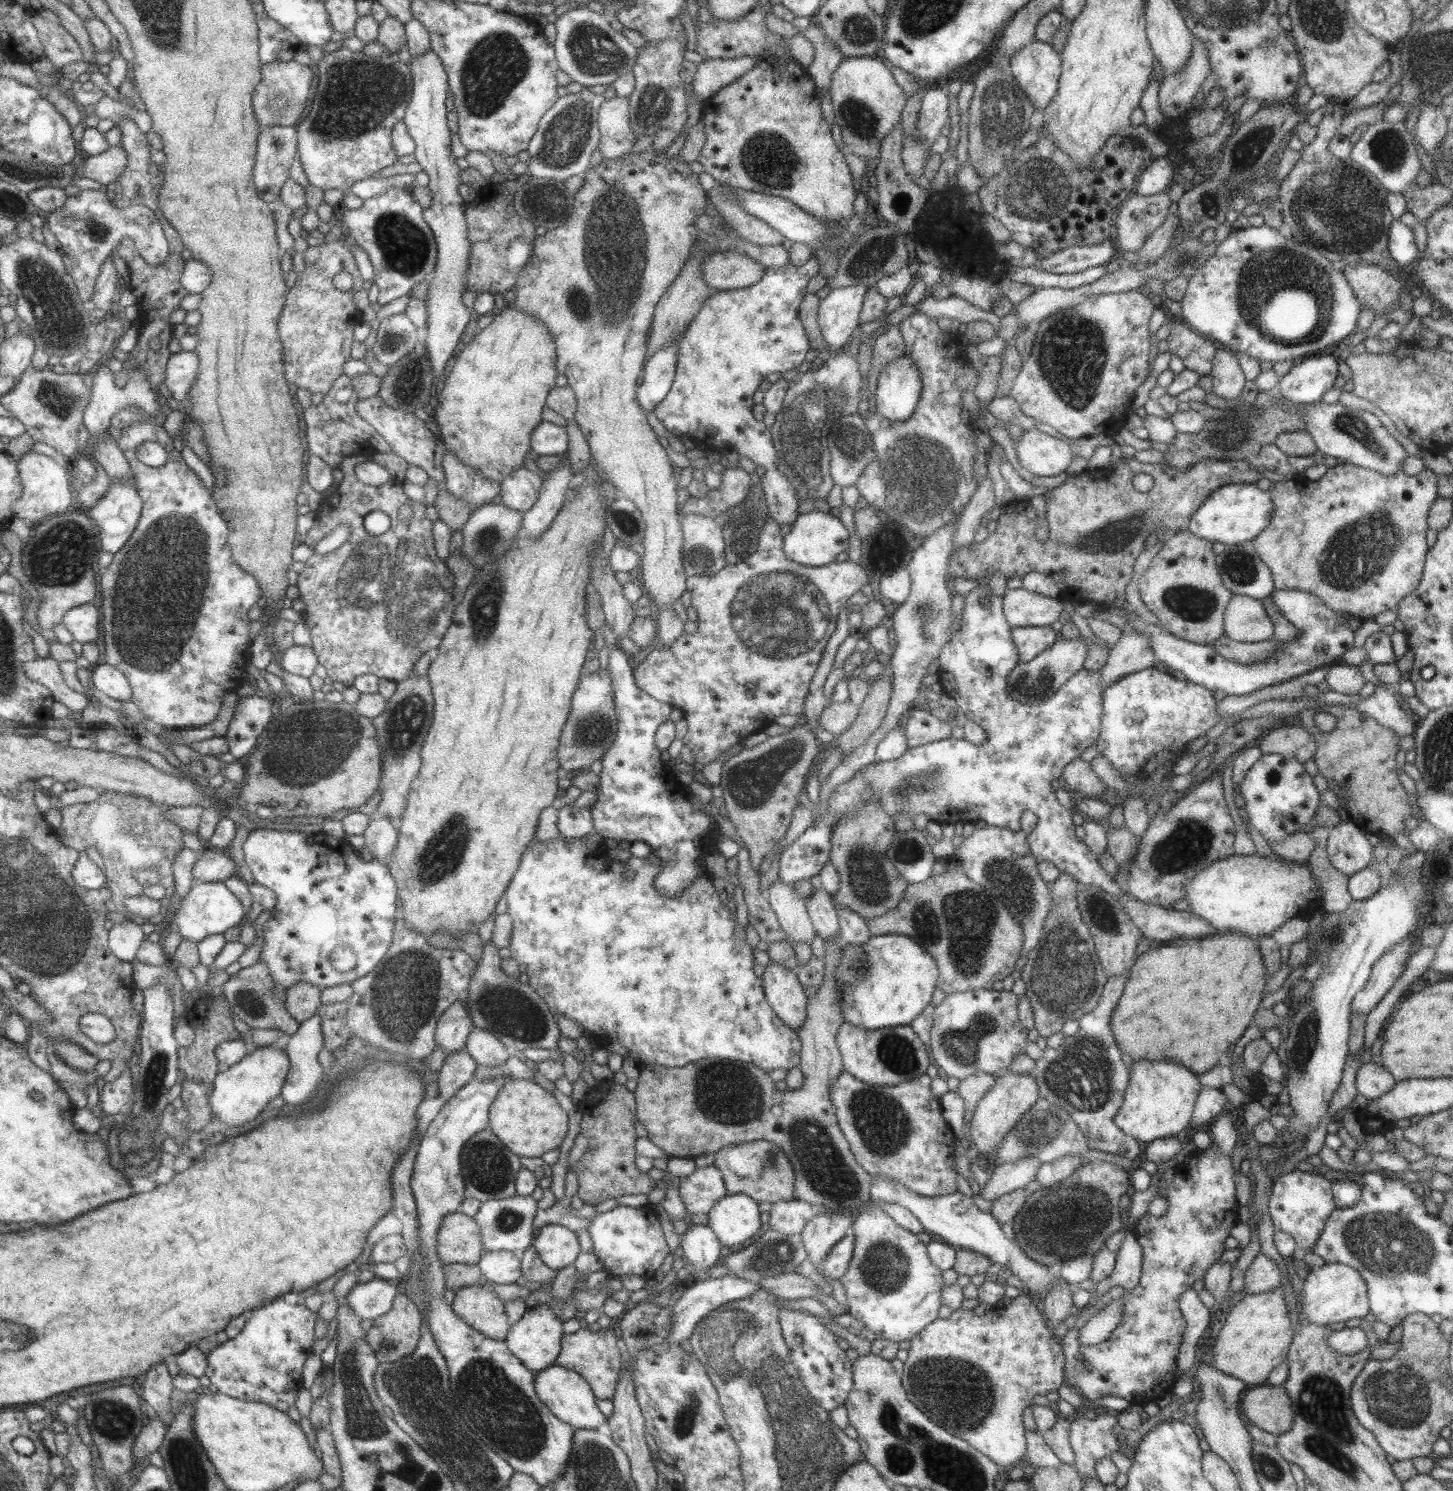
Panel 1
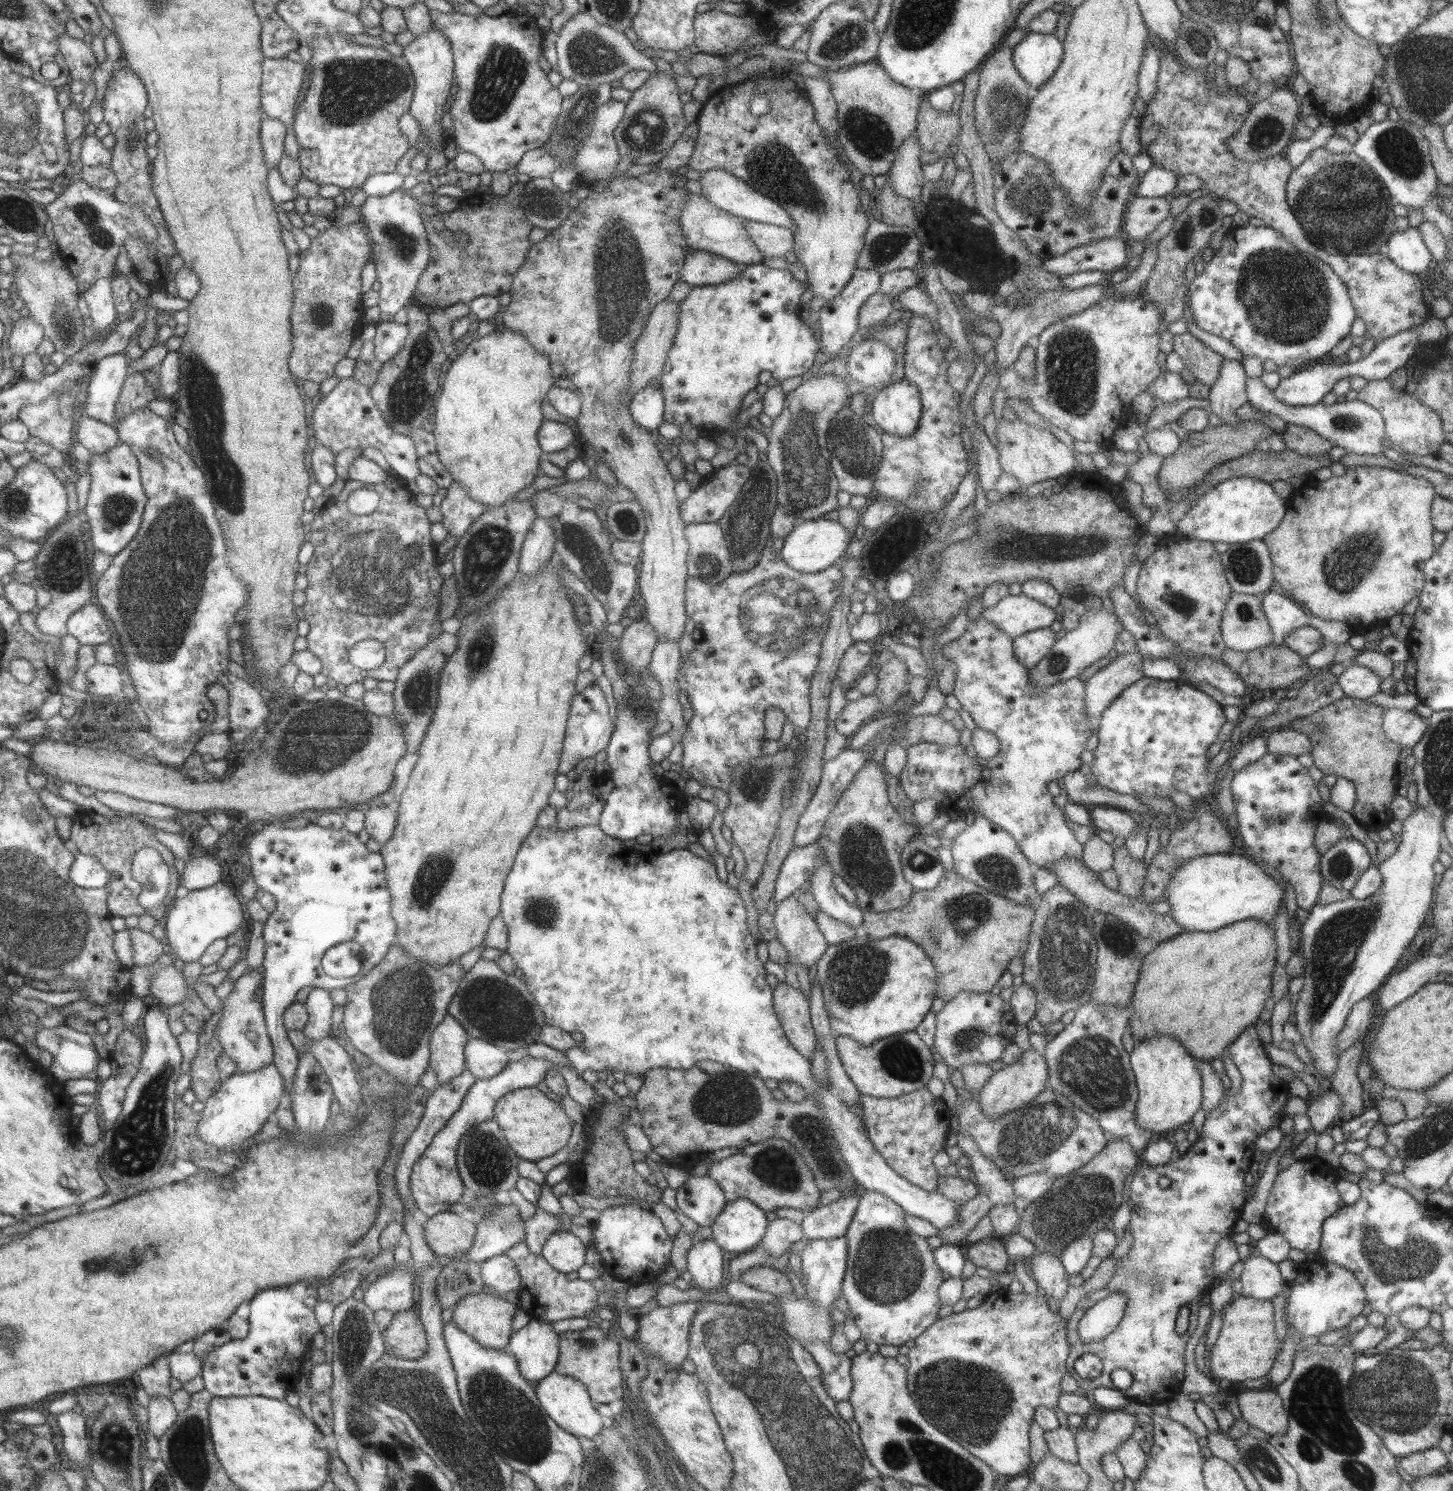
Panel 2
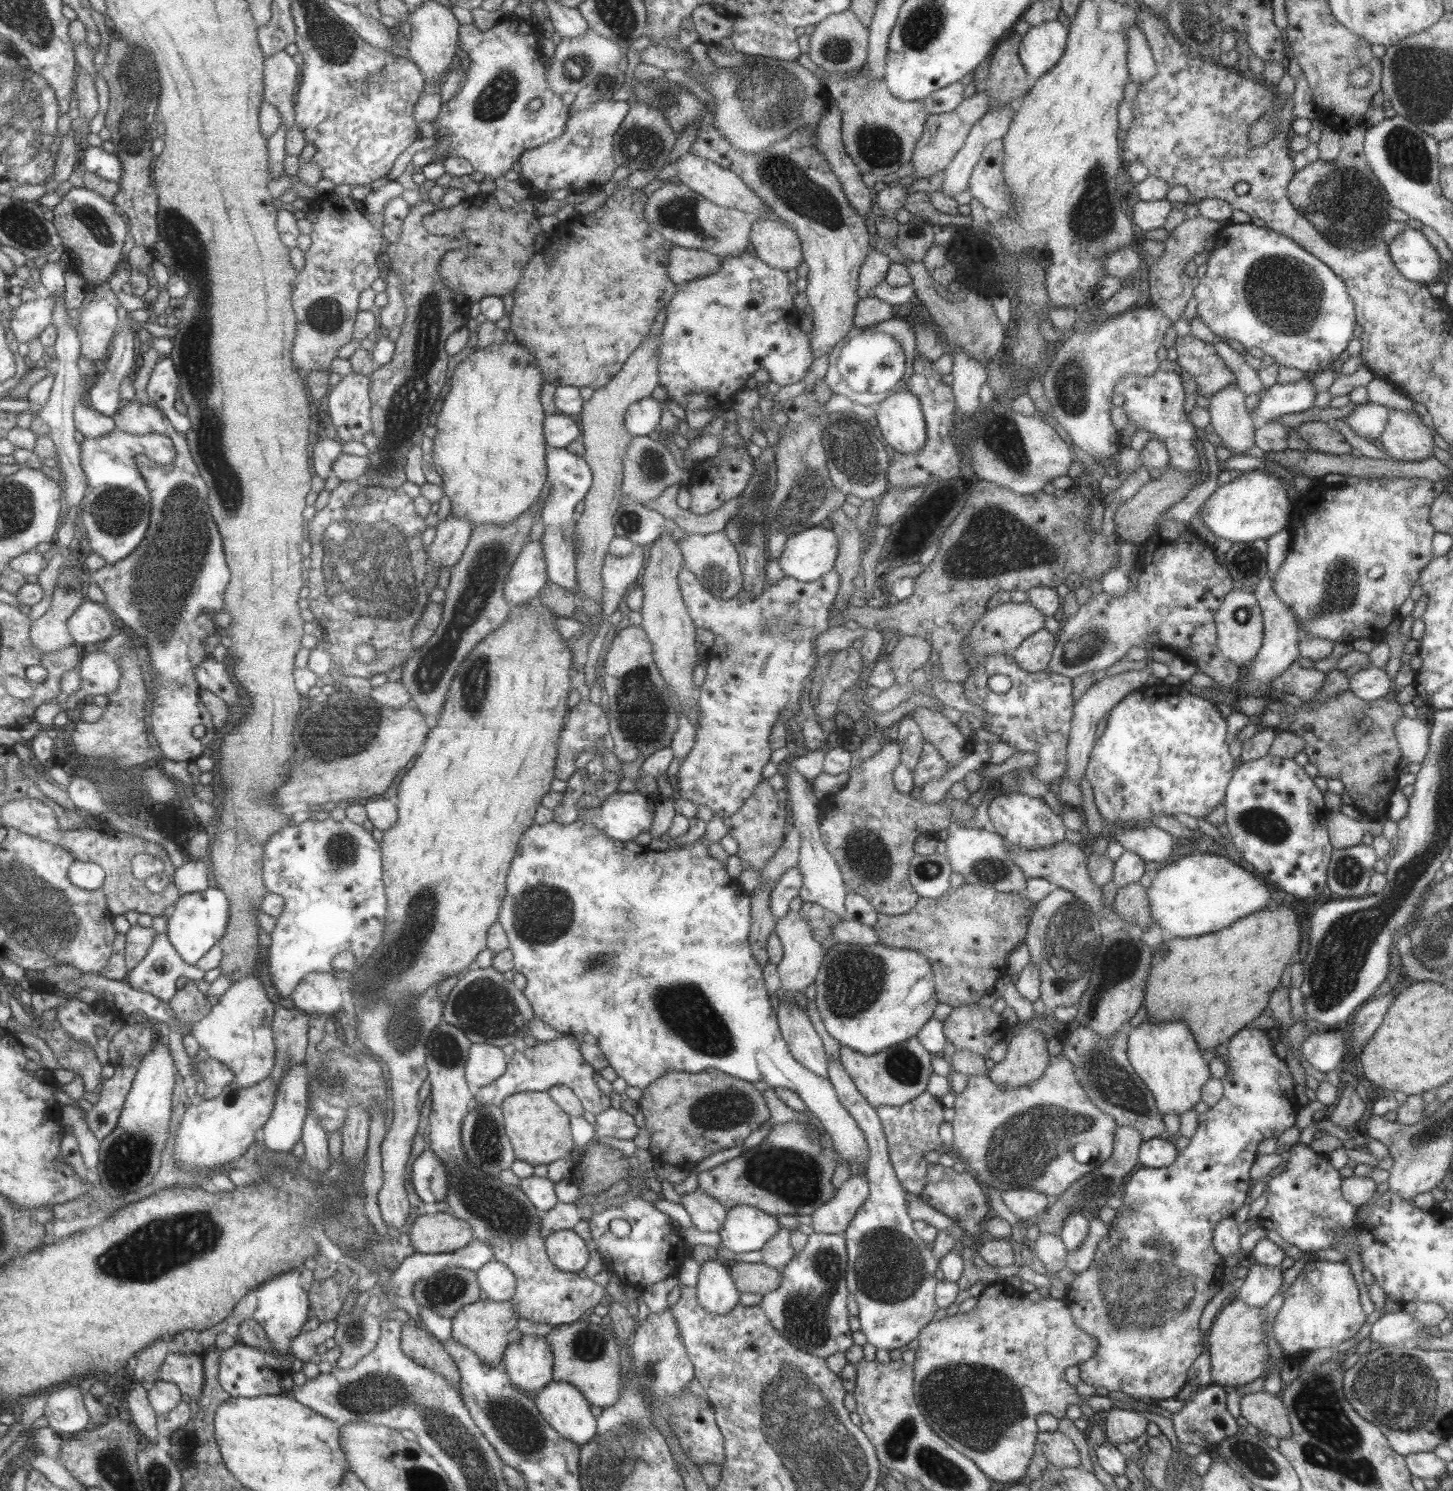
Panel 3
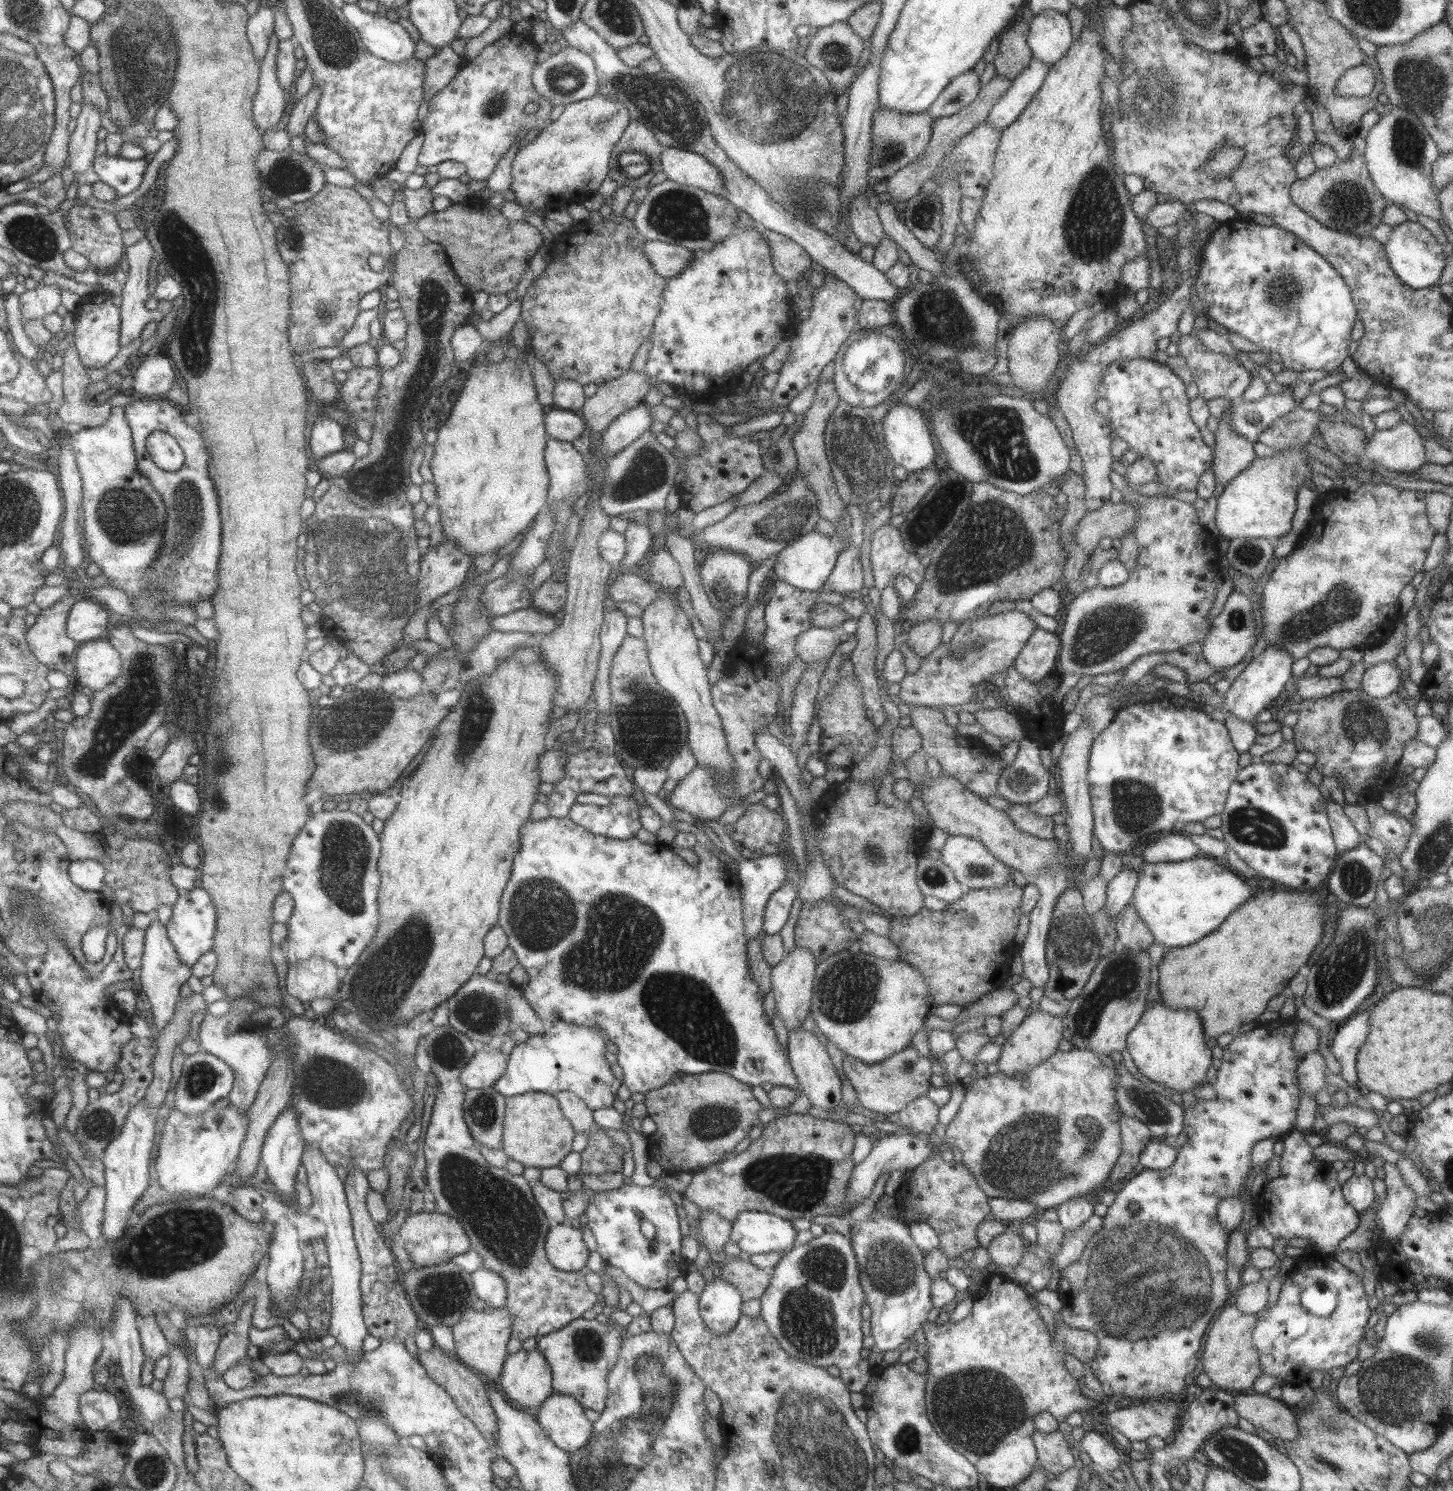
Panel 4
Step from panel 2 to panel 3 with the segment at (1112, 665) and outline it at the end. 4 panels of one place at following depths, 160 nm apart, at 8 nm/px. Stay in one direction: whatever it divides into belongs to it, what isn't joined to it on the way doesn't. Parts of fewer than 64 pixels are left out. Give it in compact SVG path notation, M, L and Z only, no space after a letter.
M1149 668L1144 670L1125 670L1117 675L1107 676L1105 675L1100 680L1093 682L1087 690L1084 690L1083 696L1074 702L1072 710L1072 719L1070 722L1070 733L1068 745L1066 748L1067 770L1063 777L1067 777L1069 781L1079 785L1079 778L1084 774L1086 769L1091 749L1095 742L1095 728L1097 728L1097 722L1107 716L1107 712L1111 708L1115 707L1127 694L1130 694L1132 690L1145 686L1152 680L1151 671Z

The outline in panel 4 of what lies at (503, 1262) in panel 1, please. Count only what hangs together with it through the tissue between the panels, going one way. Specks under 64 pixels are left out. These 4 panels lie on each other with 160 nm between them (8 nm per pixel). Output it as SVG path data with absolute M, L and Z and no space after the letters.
M483 1266L470 1273L475 1294L487 1307L503 1307L506 1303L506 1284L499 1273Z

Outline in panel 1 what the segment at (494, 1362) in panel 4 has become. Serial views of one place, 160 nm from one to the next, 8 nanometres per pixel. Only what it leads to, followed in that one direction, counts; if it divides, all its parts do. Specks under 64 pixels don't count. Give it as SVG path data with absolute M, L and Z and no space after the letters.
M471 1285L456 1291L450 1307L477 1332L493 1340L504 1340L510 1325L507 1324L503 1303L489 1285Z

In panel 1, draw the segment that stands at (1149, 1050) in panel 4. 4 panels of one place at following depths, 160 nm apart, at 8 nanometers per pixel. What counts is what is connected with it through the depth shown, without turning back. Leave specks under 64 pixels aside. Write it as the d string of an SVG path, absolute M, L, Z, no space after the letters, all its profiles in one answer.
M1137 1060L1123 1093L1123 1102L1119 1105L1113 1124L1125 1135L1131 1136L1145 1145L1152 1140L1165 1137L1183 1137L1189 1128L1195 1099L1201 1089L1198 1077L1187 1072L1184 1066L1153 1066L1151 1062Z

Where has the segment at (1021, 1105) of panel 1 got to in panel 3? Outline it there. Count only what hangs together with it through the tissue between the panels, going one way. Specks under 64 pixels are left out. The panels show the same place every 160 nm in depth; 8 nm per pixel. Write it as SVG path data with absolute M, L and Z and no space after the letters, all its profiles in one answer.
M1026 1028L1021 1030L1017 1036L1011 1036L1006 1040L1007 1048L1001 1062L994 1063L988 1070L987 1076L1001 1090L1015 1090L1021 1086L1029 1086L1032 1082L1039 1080L1049 1064L1049 1053L1047 1053L1047 1039L1038 1030Z

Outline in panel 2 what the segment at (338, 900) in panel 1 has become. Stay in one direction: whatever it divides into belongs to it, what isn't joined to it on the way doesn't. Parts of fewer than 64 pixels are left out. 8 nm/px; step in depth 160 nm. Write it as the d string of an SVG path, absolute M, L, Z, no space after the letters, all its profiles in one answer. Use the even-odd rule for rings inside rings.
M269 823L257 828L257 832L248 838L246 844L253 879L260 889L273 894L278 903L277 910L271 913L264 924L266 955L262 967L265 977L261 997L268 1032L275 1045L274 1063L286 1078L287 1092L293 1088L296 1081L299 1051L289 1039L285 1028L285 1015L286 1010L297 1000L297 992L307 986L325 990L341 986L346 988L347 984L354 984L373 970L395 944L395 922L390 914L391 898L387 890L384 862L379 858L379 854L369 854L367 848L357 842L355 835L347 832L344 826L333 829L311 823L303 828L292 828ZM349 940L360 944L363 954L361 971L345 980L327 977L322 964L326 952L332 946Z

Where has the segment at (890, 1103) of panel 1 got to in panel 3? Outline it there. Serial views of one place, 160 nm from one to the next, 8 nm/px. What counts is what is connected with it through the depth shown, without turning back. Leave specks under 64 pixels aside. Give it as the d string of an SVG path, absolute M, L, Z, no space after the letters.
M927 1091L921 1092L913 1100L899 1106L881 1105L874 1108L878 1114L882 1131L886 1138L888 1159L892 1164L897 1181L906 1192L918 1195L925 1186L925 1172L928 1162L924 1154L932 1150L944 1150L937 1128L943 1122L943 1105L938 1098Z

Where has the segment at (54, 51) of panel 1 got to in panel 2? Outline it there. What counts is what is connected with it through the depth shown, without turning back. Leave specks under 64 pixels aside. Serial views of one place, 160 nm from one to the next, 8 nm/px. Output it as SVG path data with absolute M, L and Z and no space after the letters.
M63 33L60 34L58 43L59 50L71 70L72 79L82 81L84 88L93 83L93 73L97 70L98 62L93 48L85 38L73 38Z

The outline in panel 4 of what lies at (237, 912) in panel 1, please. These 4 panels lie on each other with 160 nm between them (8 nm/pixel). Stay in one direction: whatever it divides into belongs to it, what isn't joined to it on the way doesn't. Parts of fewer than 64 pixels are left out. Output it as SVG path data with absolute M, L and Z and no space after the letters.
M200 886L194 890L180 890L181 897L173 908L172 919L167 924L168 936L176 946L181 960L187 966L195 966L207 952L214 951L215 935L218 928L218 912L209 892Z

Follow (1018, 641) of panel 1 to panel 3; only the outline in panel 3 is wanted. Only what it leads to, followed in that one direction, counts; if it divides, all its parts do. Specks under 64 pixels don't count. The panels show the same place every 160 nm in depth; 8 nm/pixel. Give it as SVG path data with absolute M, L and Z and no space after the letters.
M1042 628L1024 638L1010 655L1027 672L1045 671L1050 661L1056 635Z

